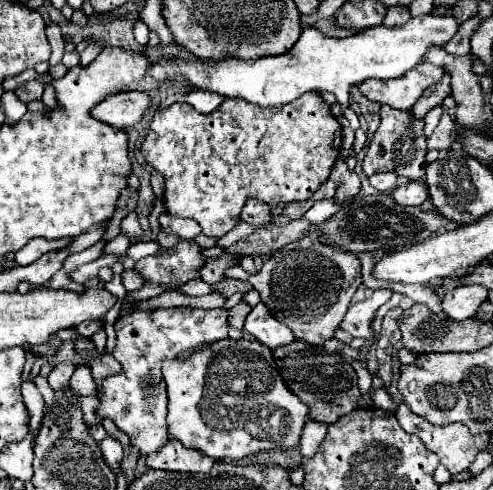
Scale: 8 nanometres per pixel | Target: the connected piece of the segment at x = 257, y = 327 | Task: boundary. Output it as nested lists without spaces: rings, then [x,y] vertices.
[[[257,304],[247,320],[245,320],[245,330],[249,334],[253,334],[261,344],[269,346],[271,350],[283,346],[283,344],[291,344],[295,340],[295,336],[289,332],[289,328],[285,324],[281,324],[279,320],[275,320],[271,316],[271,312],[267,310],[265,304]]]

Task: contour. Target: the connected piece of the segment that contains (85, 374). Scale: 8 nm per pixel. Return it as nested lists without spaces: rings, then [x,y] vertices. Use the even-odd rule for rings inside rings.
[[[76,366],[70,380],[72,390],[80,396],[97,396],[98,390],[94,382],[91,370],[86,366]]]

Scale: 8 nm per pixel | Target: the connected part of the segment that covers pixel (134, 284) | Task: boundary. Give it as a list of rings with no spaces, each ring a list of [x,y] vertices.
[[[125,270],[125,272],[121,274],[121,278],[123,278],[123,286],[125,286],[127,292],[143,286],[143,280],[139,280],[139,274],[137,274],[135,270]]]

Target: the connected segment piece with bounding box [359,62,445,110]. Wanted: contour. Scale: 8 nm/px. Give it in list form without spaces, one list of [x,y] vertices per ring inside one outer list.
[[[421,62],[415,70],[409,70],[405,76],[395,78],[393,82],[363,82],[359,90],[373,102],[387,104],[397,110],[411,110],[419,96],[443,78],[443,68],[429,62]]]

